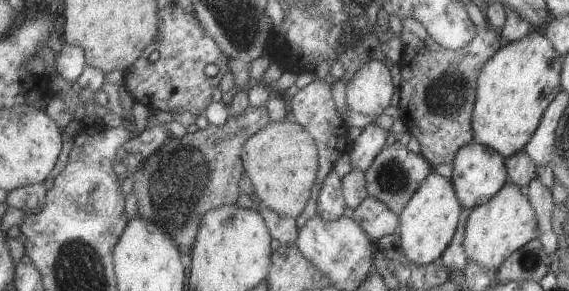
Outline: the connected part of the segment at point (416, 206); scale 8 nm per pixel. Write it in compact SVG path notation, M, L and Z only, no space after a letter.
M433 168L421 182L413 197L409 198L401 215L398 215L400 226L397 232L400 235L403 253L414 261L414 264L419 265L425 265L440 258L456 232L461 206L452 180L440 175Z

